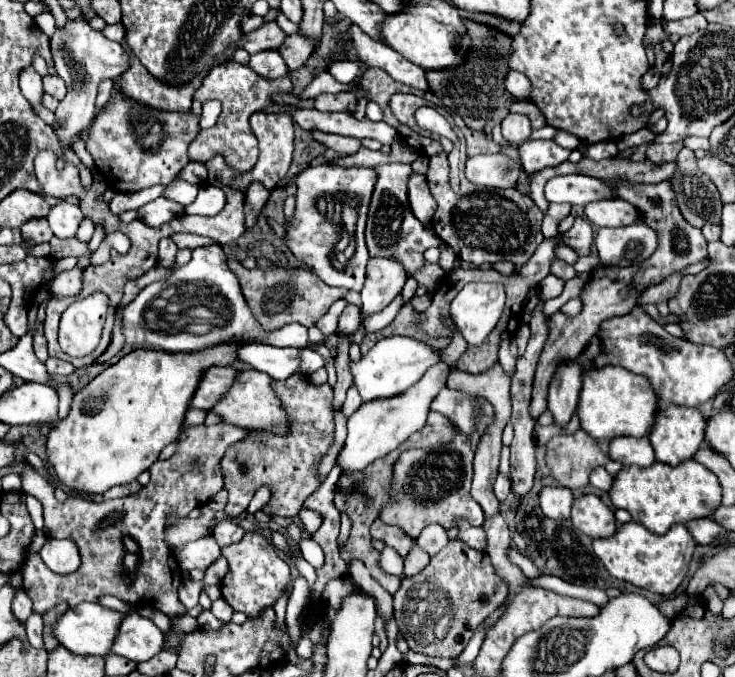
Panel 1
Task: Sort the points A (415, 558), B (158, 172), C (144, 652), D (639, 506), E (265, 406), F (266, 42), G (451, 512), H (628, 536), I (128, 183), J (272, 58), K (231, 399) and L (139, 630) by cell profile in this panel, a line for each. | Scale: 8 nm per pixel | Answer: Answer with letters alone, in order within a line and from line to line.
A
B I
C L
D
E K
F
G
H
J

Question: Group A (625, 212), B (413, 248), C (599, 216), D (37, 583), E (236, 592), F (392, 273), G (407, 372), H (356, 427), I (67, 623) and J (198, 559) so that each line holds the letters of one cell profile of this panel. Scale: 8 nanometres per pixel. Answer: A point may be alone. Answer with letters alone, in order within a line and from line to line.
A C
B
D
E
F
G
H
I
J

